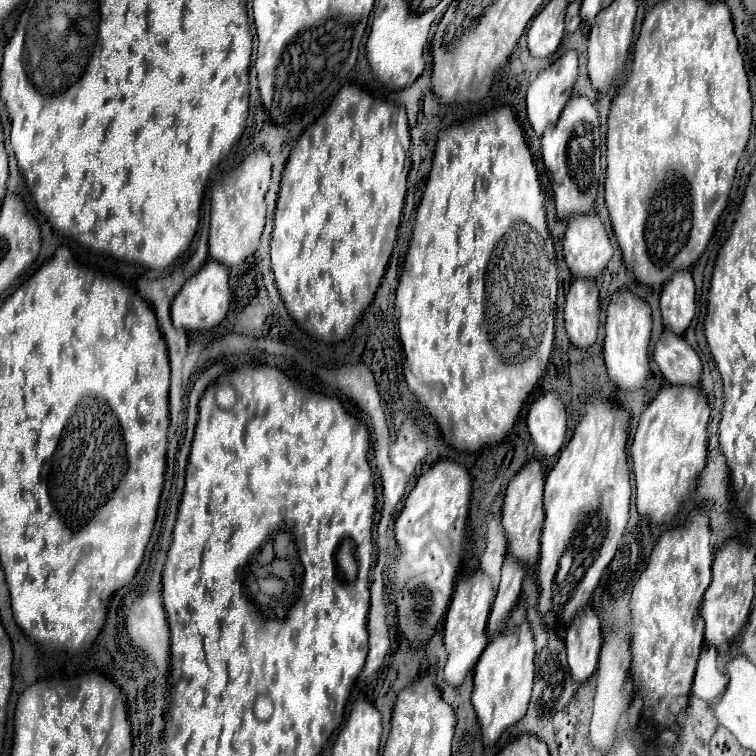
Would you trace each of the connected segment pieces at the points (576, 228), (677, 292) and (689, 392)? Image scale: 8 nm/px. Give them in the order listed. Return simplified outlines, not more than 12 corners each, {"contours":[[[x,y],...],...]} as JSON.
{"contours":[[[596,212],[568,220],[564,260],[596,278],[612,258]],[[690,270],[662,288],[664,326],[684,336],[696,312]],[[664,386],[632,442],[636,506],[670,522],[706,466],[708,400]]]}

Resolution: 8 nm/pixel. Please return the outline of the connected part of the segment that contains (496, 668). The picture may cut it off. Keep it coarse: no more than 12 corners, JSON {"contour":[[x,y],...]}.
{"contour":[[522,604],[474,668],[484,746],[526,714],[534,634]]}

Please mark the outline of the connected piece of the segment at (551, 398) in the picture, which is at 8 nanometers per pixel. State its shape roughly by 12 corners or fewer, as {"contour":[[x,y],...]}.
{"contour":[[554,392],[530,404],[526,424],[552,458],[566,440],[566,408]]}

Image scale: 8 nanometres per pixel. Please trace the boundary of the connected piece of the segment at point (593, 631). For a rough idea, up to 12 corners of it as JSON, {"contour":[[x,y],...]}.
{"contour":[[586,608],[566,630],[572,678],[584,684],[598,668],[600,620]]}

